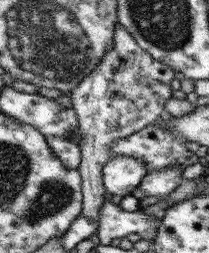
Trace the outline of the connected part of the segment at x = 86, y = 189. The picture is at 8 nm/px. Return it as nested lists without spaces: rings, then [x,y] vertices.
[[[117,22],[111,50],[106,52],[101,58],[100,64],[91,70],[68,94],[78,123],[79,140],[77,145],[79,146],[80,164],[77,166],[77,171],[81,176],[81,213],[92,222],[97,224],[98,211],[104,200],[104,194],[106,194],[101,170],[106,161],[113,157],[111,144],[117,138],[134,134],[137,130],[163,116],[163,102],[171,98],[170,80],[173,79],[173,76],[174,71],[169,66],[154,60],[146,51],[142,50],[130,34],[124,30],[124,27]]]

